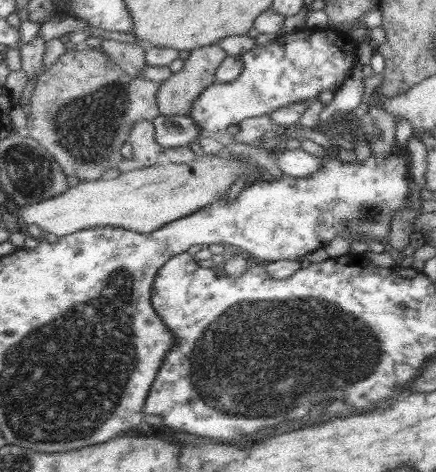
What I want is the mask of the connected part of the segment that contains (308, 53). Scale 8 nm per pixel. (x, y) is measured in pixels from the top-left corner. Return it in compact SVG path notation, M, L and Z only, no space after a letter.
M307 31L292 32L281 37L281 45L271 43L267 47L256 46L247 51L240 58L242 59L242 72L231 82L221 83L217 82L207 88L195 104L195 111L193 112L193 119L195 122L203 127L206 131L214 134L227 132L227 127L231 125L238 125L241 121L247 120L251 117L268 116L275 109L286 108L289 104L295 102L309 102L317 100L321 91L332 91L335 93L348 76L353 65L353 55L343 53L339 47L329 45L327 33L307 33Z

